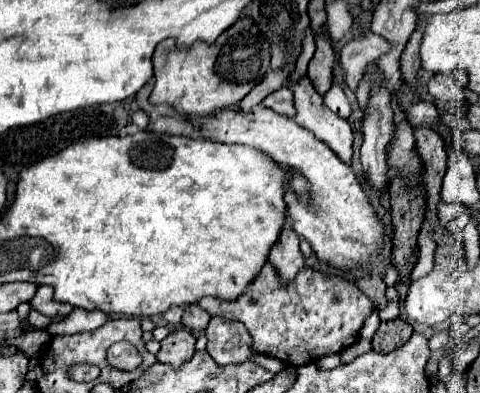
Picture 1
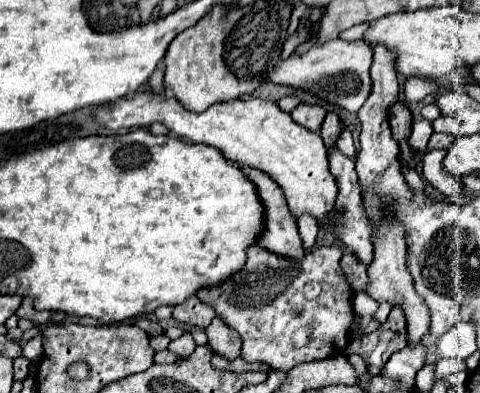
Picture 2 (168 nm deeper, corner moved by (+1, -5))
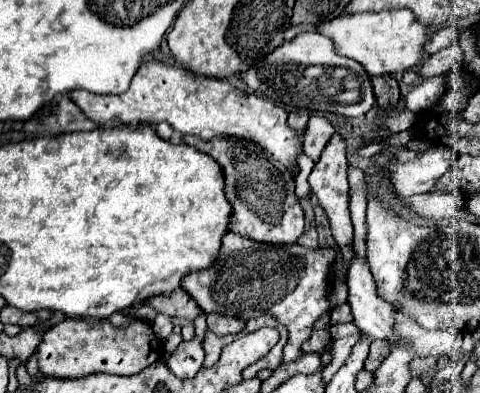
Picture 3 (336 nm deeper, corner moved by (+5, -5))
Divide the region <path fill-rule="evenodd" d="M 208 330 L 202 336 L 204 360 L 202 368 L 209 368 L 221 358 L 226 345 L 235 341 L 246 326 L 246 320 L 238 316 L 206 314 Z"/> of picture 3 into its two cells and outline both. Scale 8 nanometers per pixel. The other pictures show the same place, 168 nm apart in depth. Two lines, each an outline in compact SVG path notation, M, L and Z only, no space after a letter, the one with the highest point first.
M206 314L207 328L216 335L240 335L240 331L246 326L246 320L238 316L224 314Z
M205 330L202 336L202 346L204 352L204 360L202 368L209 368L221 358L222 351L226 345L238 338L236 334L216 335L209 330Z

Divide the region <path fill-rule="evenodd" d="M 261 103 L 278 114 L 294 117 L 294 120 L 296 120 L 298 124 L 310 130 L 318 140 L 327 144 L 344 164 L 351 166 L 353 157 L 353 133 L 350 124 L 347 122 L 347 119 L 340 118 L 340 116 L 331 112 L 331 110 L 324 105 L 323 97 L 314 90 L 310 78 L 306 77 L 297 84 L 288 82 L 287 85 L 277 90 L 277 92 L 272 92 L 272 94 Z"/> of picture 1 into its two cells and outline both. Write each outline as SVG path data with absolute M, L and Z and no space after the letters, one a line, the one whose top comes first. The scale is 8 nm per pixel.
M310 78L287 86L294 91L296 114L294 120L310 130L318 140L327 144L338 158L351 166L353 133L347 119L340 118L324 105L323 97L314 90Z
M287 85L277 90L277 92L272 92L261 103L267 108L274 110L274 112L288 117L295 116L297 111L294 104L294 91Z

